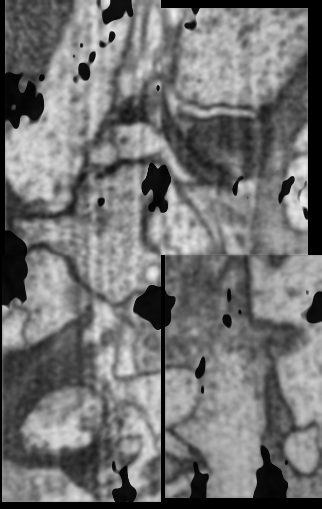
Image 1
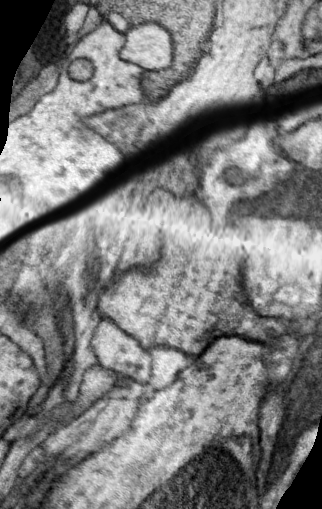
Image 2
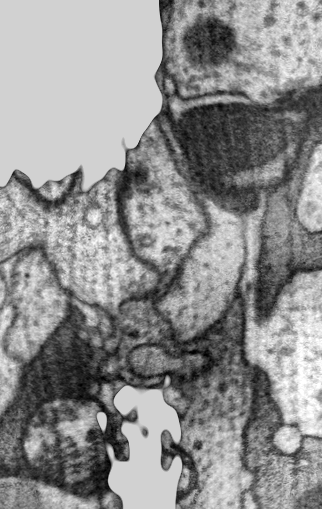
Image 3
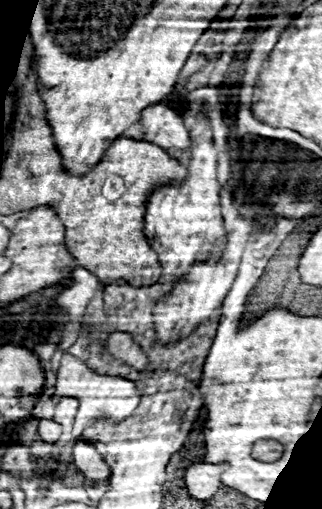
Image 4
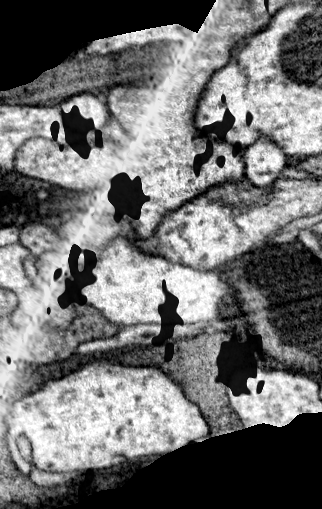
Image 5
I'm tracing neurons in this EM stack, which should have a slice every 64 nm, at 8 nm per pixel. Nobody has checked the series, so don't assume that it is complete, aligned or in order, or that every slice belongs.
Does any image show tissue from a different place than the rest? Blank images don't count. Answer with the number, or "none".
none

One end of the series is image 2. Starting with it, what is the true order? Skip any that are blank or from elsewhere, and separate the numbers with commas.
2, 1, 4, 3, 5

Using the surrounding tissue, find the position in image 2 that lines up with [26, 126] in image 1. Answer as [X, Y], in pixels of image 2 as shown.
[213, 431]

